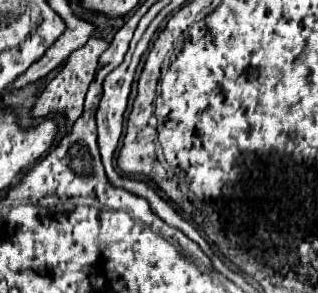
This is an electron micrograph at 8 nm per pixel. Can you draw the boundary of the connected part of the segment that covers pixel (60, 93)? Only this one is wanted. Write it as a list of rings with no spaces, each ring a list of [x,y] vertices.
[[[89,38],[89,42],[85,46],[75,50],[67,58],[67,62],[59,70],[59,74],[47,84],[47,88],[39,96],[37,104],[33,106],[33,116],[47,116],[47,114],[53,114],[53,112],[63,112],[69,118],[69,124],[73,124],[77,120],[77,116],[81,116],[81,112],[83,112],[83,100],[85,100],[87,88],[89,88],[89,84],[95,76],[97,60],[99,60],[101,54],[103,54],[103,40],[101,38]]]

